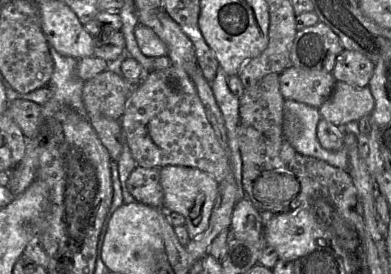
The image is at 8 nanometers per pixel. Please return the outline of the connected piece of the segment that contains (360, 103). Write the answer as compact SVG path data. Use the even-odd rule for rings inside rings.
M337 82L331 96L318 109L321 118L335 126L344 127L372 114L375 101L369 87L359 88Z

